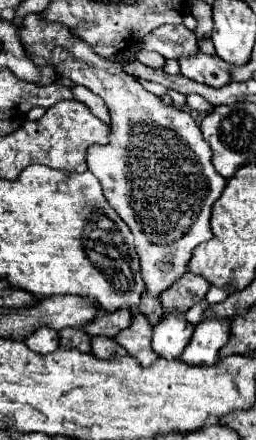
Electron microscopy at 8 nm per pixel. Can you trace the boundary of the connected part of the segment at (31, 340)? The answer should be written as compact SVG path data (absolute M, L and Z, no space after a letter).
M39 327L39 331L31 333L27 339L25 339L25 345L35 351L35 353L53 353L59 343L57 343L57 333L49 327Z

